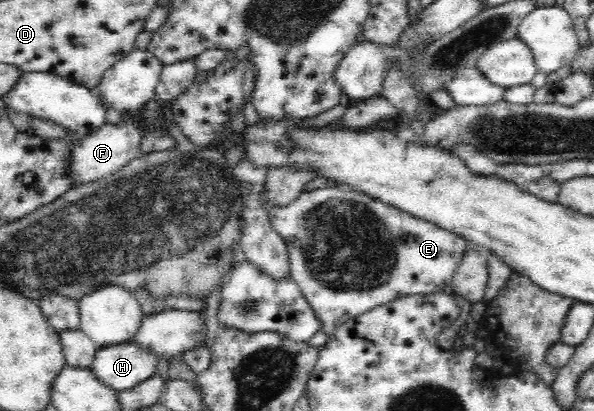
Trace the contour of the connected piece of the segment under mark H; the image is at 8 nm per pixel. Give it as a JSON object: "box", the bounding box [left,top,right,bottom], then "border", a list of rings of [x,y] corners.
{"box":[88,342,157,391],"border":[[[136,342],[97,348],[93,364],[88,368],[98,381],[115,391],[133,388],[155,375],[157,355],[142,349]]]}

